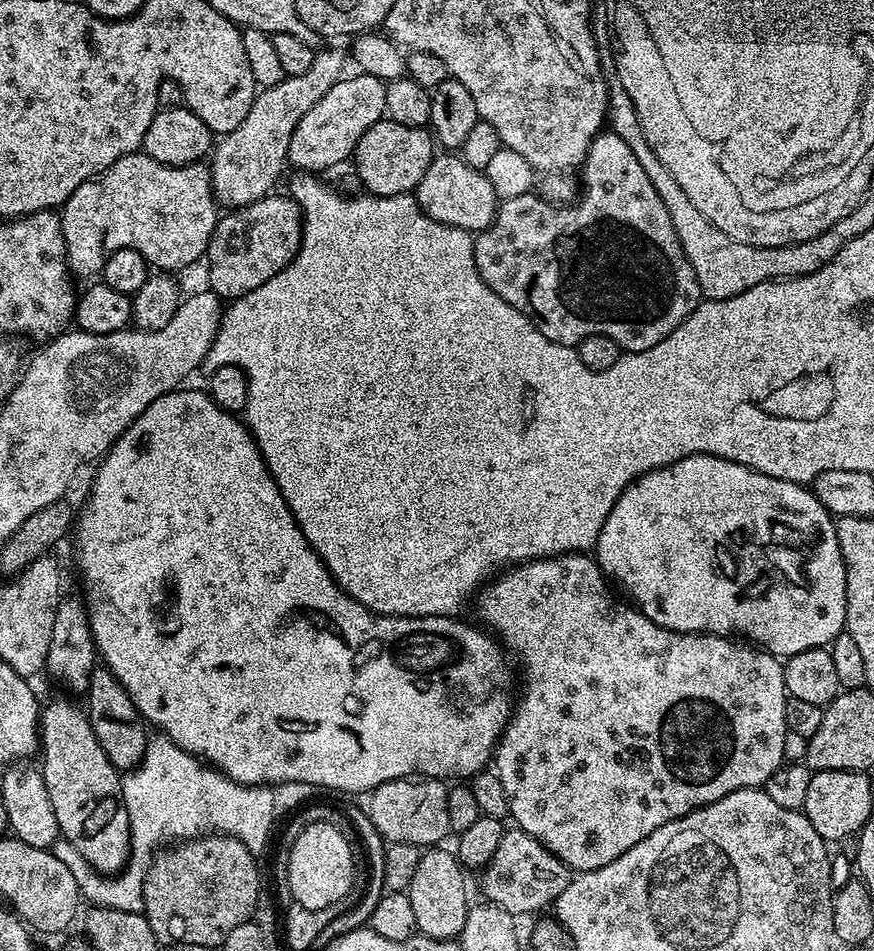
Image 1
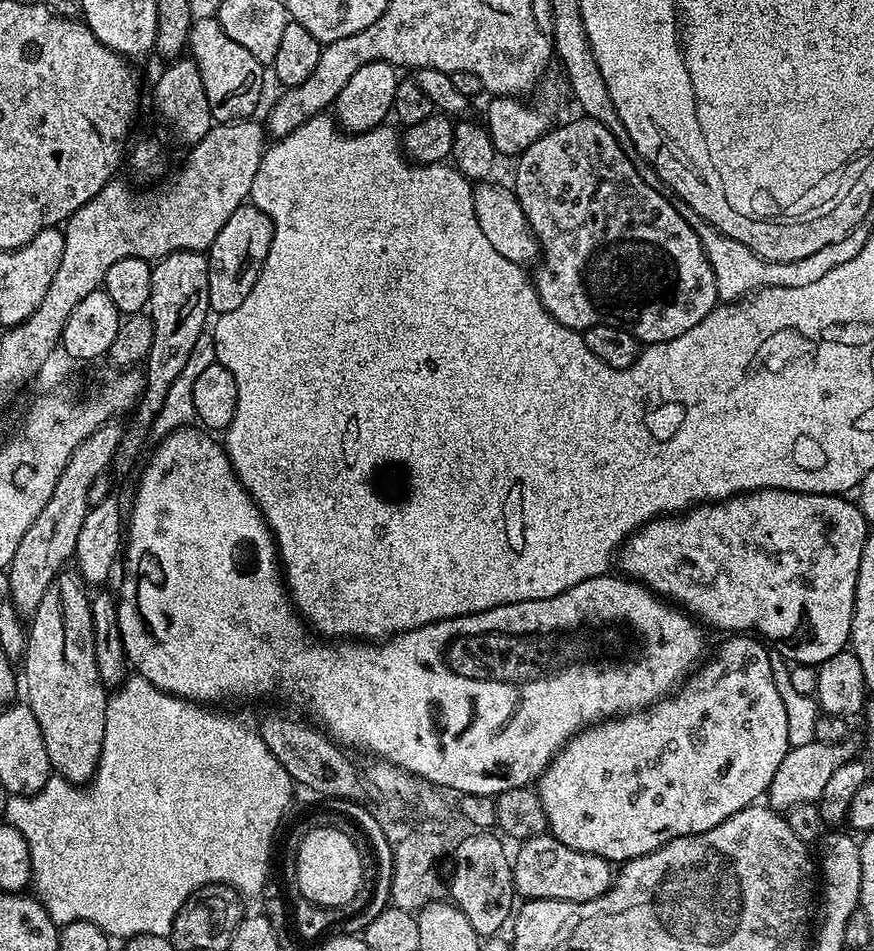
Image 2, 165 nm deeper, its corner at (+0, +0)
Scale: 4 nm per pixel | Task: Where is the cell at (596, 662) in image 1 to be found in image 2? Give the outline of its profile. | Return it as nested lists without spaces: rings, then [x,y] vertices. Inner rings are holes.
[[[732,634],[725,640],[728,641],[717,650],[713,660],[705,659],[675,691],[664,699],[649,704],[647,708],[625,712],[613,719],[601,720],[598,724],[589,724],[568,739],[564,747],[552,757],[548,769],[542,773],[539,780],[535,781],[534,791],[540,796],[542,810],[546,810],[548,832],[558,842],[562,842],[562,846],[570,846],[570,850],[594,854],[602,857],[603,860],[613,862],[633,860],[642,854],[650,854],[658,850],[663,844],[668,844],[676,838],[714,830],[718,822],[726,822],[726,818],[738,814],[738,810],[749,808],[767,793],[774,773],[778,771],[782,758],[786,758],[789,750],[786,709],[779,693],[782,688],[779,683],[776,684],[776,672],[772,669],[771,658],[768,657],[769,649],[755,635]]]

